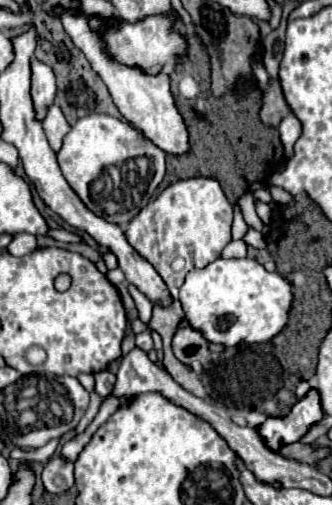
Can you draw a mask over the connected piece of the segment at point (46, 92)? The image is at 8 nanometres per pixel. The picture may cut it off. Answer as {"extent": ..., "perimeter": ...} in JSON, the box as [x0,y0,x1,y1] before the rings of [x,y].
{"extent":[32,59,56,121],"perimeter":[[[34,59],[34,65],[32,65],[32,101],[34,101],[38,121],[42,121],[46,117],[46,111],[54,103],[54,97],[56,97],[56,79],[54,79],[52,69]]]}

